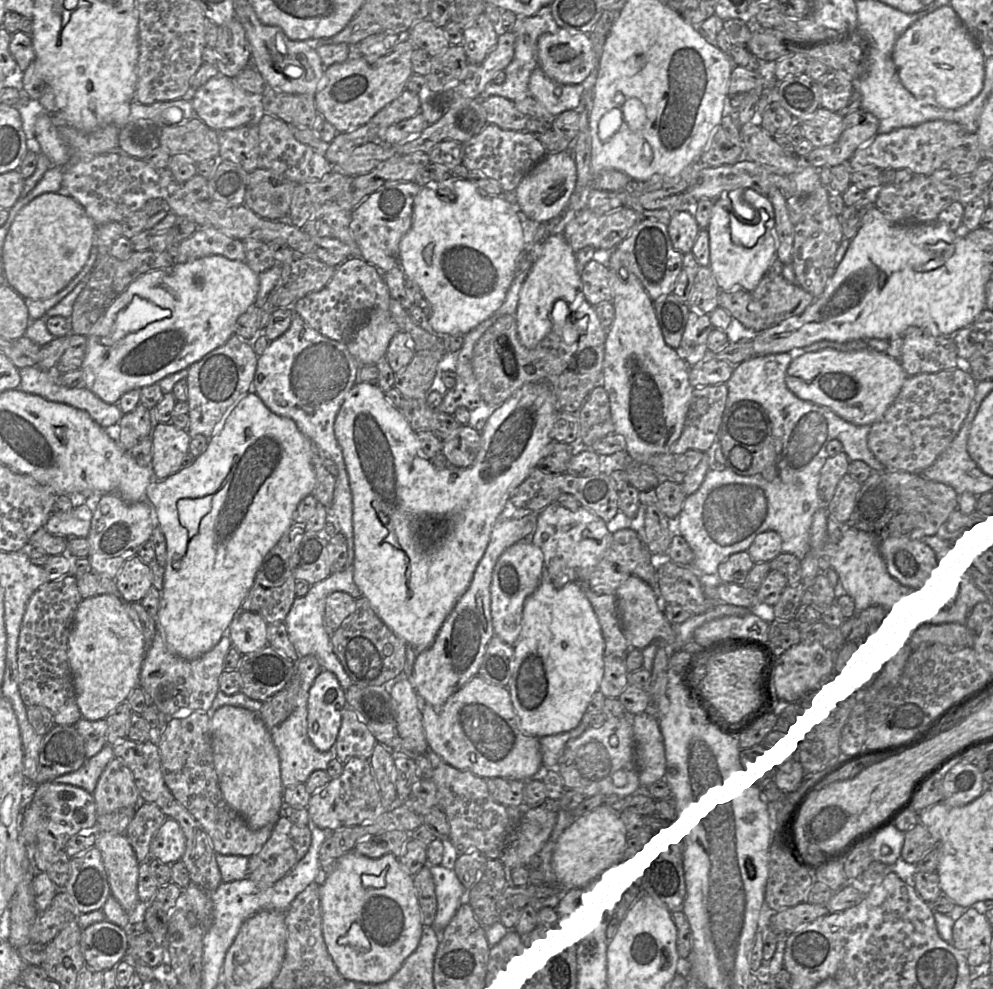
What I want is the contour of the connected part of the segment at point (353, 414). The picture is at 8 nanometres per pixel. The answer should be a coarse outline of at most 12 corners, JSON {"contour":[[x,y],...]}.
{"contour":[[527,383],[436,468],[377,384],[334,423],[353,578],[417,652],[546,455]]}

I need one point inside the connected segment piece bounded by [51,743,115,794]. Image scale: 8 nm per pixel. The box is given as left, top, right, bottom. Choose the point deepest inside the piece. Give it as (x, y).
(86, 777)

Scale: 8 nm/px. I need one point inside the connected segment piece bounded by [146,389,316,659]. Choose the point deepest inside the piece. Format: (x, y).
(221, 515)

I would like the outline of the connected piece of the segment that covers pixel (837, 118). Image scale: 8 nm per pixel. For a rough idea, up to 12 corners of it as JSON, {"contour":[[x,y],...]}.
{"contour":[[821,107],[799,123],[814,148],[835,143],[842,116]]}

